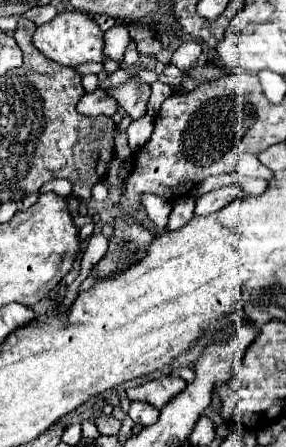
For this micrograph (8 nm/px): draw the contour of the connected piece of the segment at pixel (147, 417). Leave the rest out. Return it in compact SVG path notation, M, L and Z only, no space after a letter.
M131 401L129 417L131 417L135 423L141 423L143 427L147 427L147 425L153 425L153 423L155 423L155 419L159 417L159 411L157 411L155 407L151 407L149 403Z

